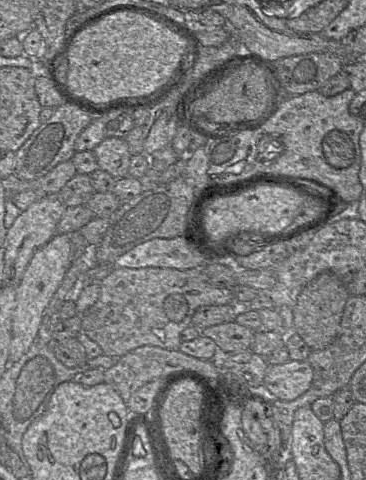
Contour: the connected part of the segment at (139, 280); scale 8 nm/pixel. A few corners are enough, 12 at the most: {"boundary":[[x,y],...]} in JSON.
{"boundary":[[117,268],[81,332],[104,355],[179,350],[202,306],[202,269]]}

